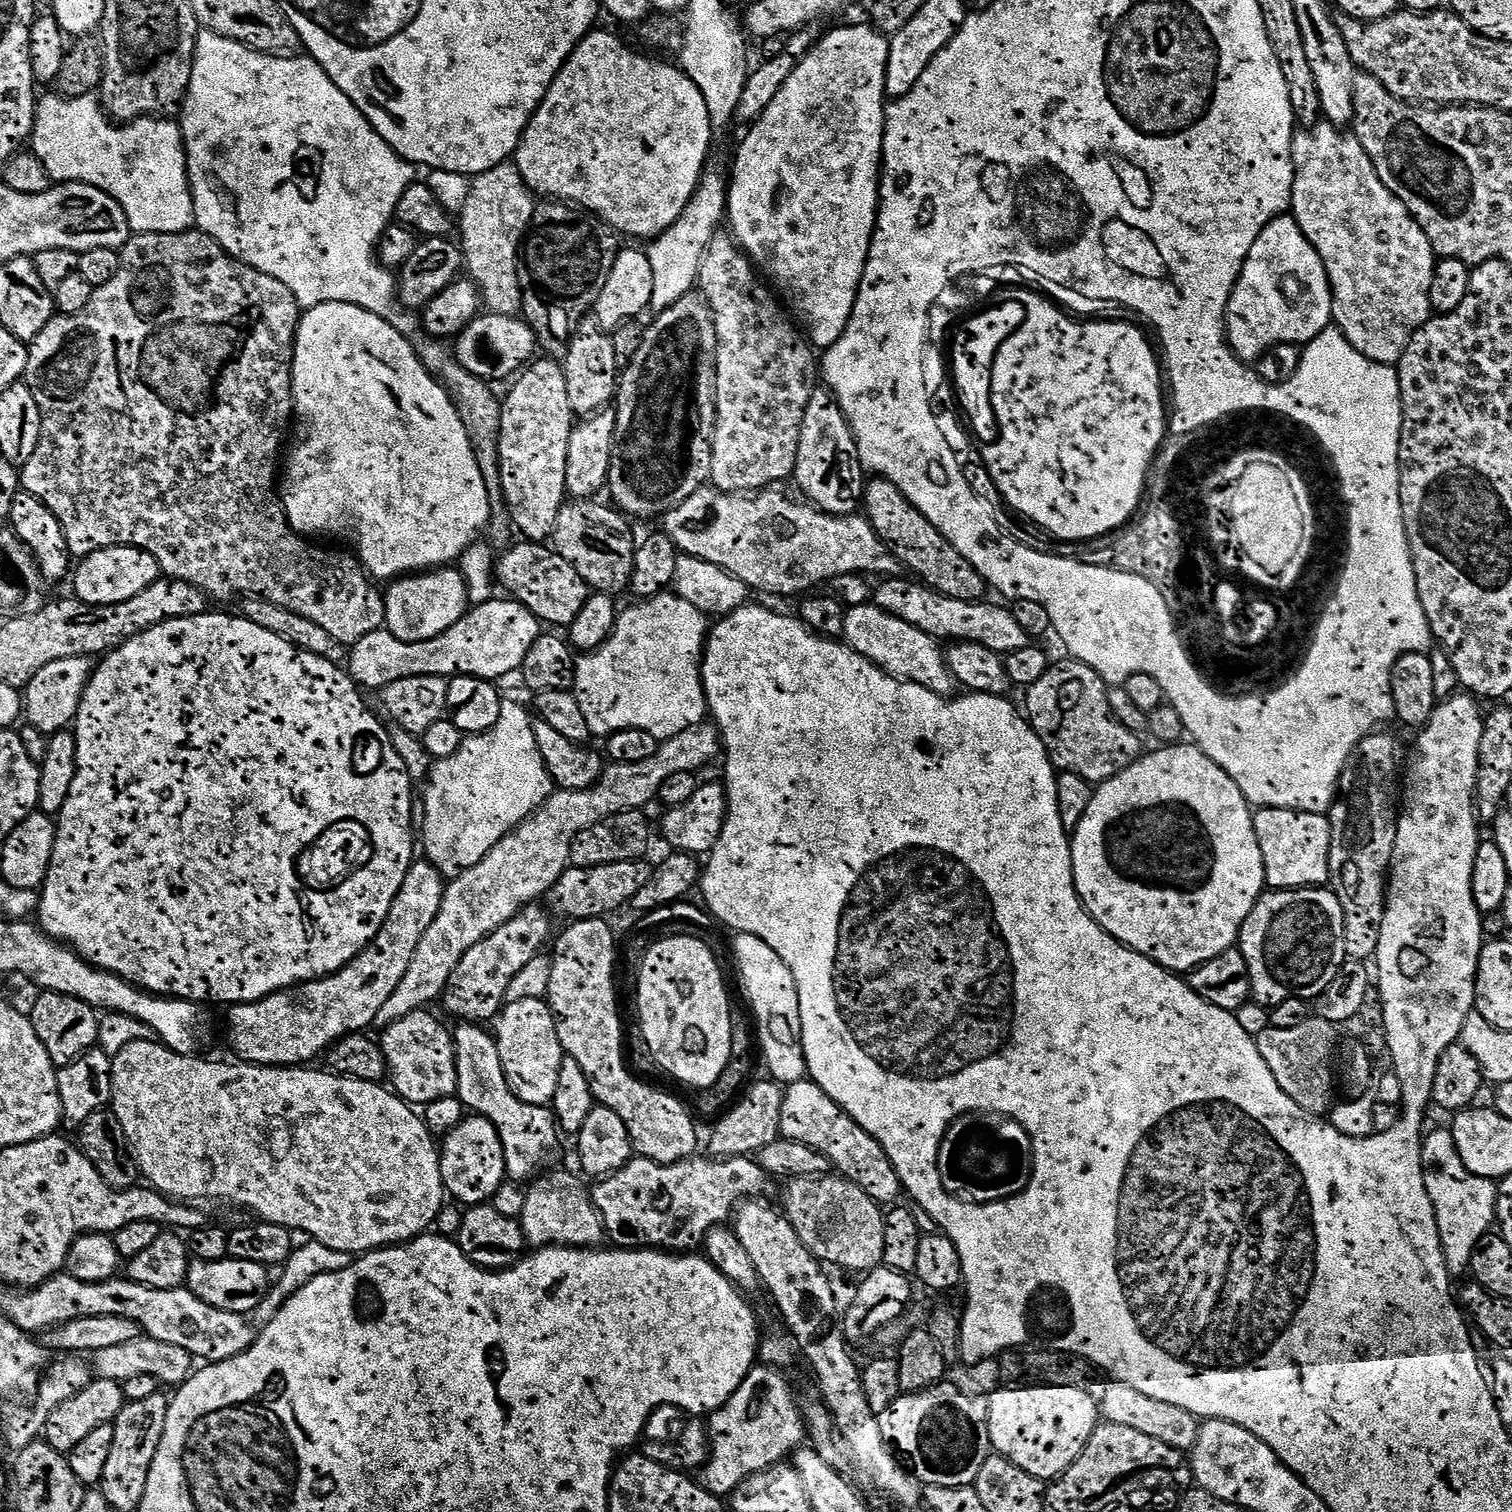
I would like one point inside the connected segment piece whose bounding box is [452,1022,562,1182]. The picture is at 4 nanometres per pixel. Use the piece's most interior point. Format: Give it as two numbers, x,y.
530,1136

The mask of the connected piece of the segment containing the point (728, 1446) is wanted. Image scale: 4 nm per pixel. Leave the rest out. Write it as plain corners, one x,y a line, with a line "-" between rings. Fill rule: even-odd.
757,1366
742,1382
742,1386
733,1394
717,1412
707,1417
708,1443
710,1451
699,1473
699,1483
710,1494
727,1498
732,1495
734,1486
750,1474
766,1470
770,1466
781,1463
785,1458
791,1457
797,1448
806,1440
806,1425
801,1401
796,1401
796,1392
792,1389
790,1381
784,1377
785,1373
775,1366

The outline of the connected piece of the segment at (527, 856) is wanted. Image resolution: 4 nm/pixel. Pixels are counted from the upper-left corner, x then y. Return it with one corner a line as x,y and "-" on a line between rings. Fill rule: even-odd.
705,722
694,726
690,730
682,730
674,738
663,741
659,750
654,754
654,758
646,758
646,762
634,762
633,764
614,764
609,763
601,772
599,780
591,784
586,790
556,790
546,803
538,811
523,820
518,827
513,828
510,834
482,858
474,866
464,869
459,876
455,877
444,889
444,901
438,910
438,918
430,922
430,930
422,934
422,942
418,942
418,950
414,950
414,958
410,958
410,970
398,982
398,990
386,998
386,1006
378,1010
376,1015
376,1024
381,1029
388,1028
394,1022
406,1018
406,1014
421,1011
431,1000
439,1001
444,995
444,987
454,974
454,966
462,962
462,954
470,950
470,946
478,946
482,938
486,938
498,926
510,922
529,904
547,897
548,892
558,882
565,870
570,866
570,846
582,830
610,818
614,814
622,814
633,810
647,809
647,804
651,800
655,801
660,795
662,782
674,774
686,774
687,772
699,773
700,768
704,768
712,759
719,757
722,752
722,741
720,739
720,730
715,723

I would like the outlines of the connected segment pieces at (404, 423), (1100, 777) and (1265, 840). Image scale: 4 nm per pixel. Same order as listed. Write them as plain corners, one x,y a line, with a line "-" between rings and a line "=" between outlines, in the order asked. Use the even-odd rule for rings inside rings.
330,302
329,304
307,309
307,311
301,315
300,324
296,327
296,345
292,348
292,402
294,405
294,431
291,433
290,447
287,449
286,459
282,464
282,475
278,480
278,491
280,494
280,505
284,507
286,518
290,522
290,526
299,536
305,538
333,536
336,540
345,540
345,542
349,544
347,547
351,549
356,559
360,561
360,565
367,570
369,577
376,582
381,582
380,580
384,580
383,582
391,582
401,576
415,574
417,572
427,572
433,568
455,565
457,561
459,561
460,555
464,553
468,547
481,539
482,533
488,527
488,519
490,518
490,498
486,494
486,482
482,482
482,470
478,470
476,452
470,446
470,434
466,434
466,426
462,426
462,418
458,418
458,410
454,406
454,402
449,398
447,390
428,373
426,366
422,366
422,362
418,358
416,351
410,346
410,342
393,324
386,322
378,314
370,314
370,310
362,310
362,306
354,306
346,302
=
1064,658
1061,664
1053,663
1046,670
1046,674
1042,674
1038,682
1034,682
1034,686
1026,689
1025,696
1028,697
1022,703
1023,711
1052,759
1053,768
1060,772
1078,774
1090,782
1103,782
1140,759
1140,740
1122,721
1116,720
1112,713
1112,704
1108,701
1108,692
1109,685
1104,683
1103,678
1093,668
1071,658
=
1257,807
1252,817
1258,850
1262,850
1264,882
1272,890
1319,888
1329,883
1330,822
1318,812
1296,812
1292,808

